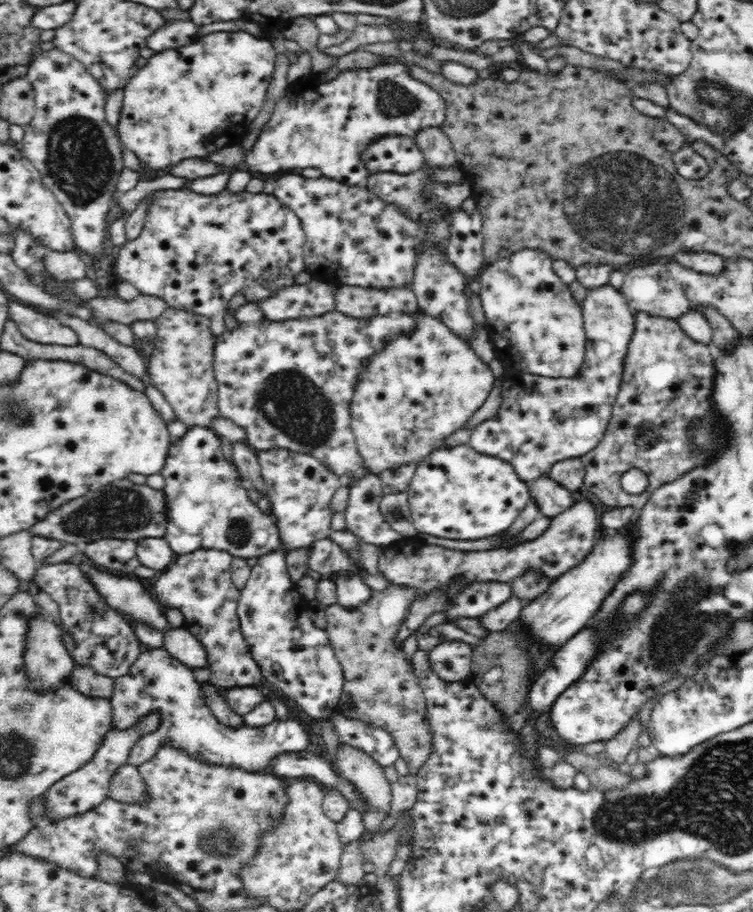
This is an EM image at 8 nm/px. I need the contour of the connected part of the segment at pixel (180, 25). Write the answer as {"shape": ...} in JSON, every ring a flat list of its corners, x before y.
{"shape":[[172,20,170,24,159,28,147,40,147,46,155,52,162,52,192,44,196,36,197,26,189,20]]}

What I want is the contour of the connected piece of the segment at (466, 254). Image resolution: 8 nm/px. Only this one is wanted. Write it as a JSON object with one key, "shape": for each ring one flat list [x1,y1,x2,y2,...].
{"shape":[[472,196,451,217,451,238,447,242,446,257,463,276,476,276,487,265,483,253,483,217]]}

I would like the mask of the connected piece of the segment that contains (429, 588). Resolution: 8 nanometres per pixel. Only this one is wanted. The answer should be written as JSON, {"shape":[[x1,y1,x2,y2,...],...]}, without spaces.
{"shape":[[590,501,574,503,564,512,551,517,548,528,540,536,530,542,518,542,512,548,493,550,476,550,462,552,432,546,428,542,418,550,408,550,406,544,398,544,396,548,386,549,379,557,379,570,391,584,410,587,416,590,419,599,428,595,440,595,446,600,455,598,461,591,471,587,473,583,511,583,528,571,536,571,550,580,567,575,572,568,583,563,598,543,598,520,596,510]]}

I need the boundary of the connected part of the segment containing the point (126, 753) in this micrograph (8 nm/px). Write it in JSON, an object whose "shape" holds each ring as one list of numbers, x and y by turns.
{"shape":[[150,714,138,722,138,726,127,729,110,728,105,737,98,745,93,756,73,770,66,776,61,777,54,784,45,789,45,793,40,797,42,806,42,821,56,822,70,816,83,815,84,812,91,811,98,804,104,802,109,797,111,778,115,775,120,766,128,765,132,748,140,740,141,734,151,733,157,729,159,715]]}

